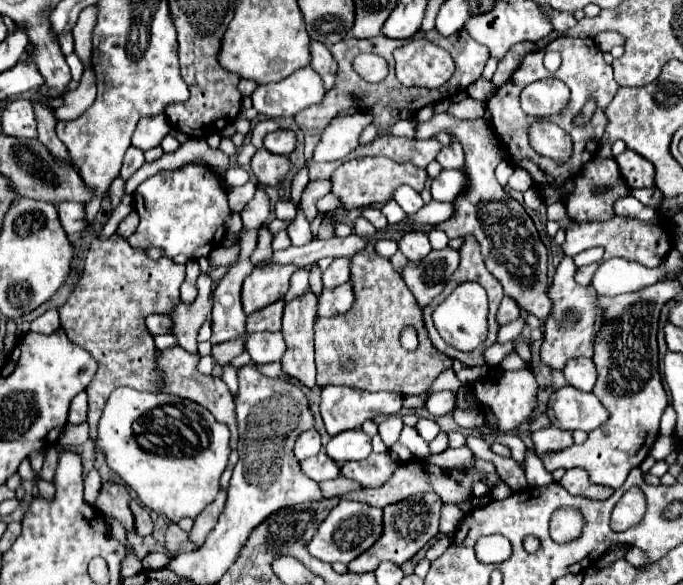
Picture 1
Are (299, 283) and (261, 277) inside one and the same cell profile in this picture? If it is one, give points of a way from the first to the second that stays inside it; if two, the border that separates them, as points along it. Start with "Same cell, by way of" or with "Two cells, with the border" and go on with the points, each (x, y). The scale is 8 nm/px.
Two cells, with the border (283, 299), (283, 297), (288, 293), (289, 281), (291, 280), (293, 273), (297, 270), (297, 267)

